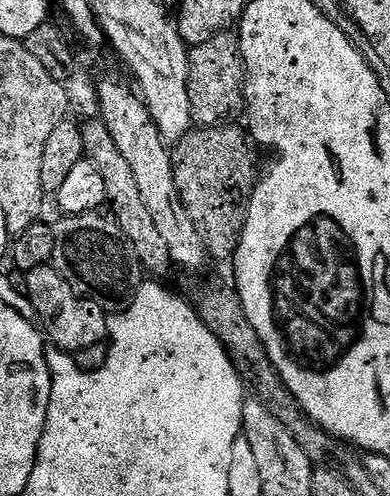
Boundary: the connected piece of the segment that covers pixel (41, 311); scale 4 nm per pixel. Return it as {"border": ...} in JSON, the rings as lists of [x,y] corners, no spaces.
{"border":[[[46,266],[26,272],[24,295],[29,296],[29,304],[34,312],[32,315],[39,321],[40,331],[52,347],[76,354],[83,350],[83,346],[106,343],[111,327],[110,317],[95,302],[77,295],[74,288],[57,273],[56,268]]]}

